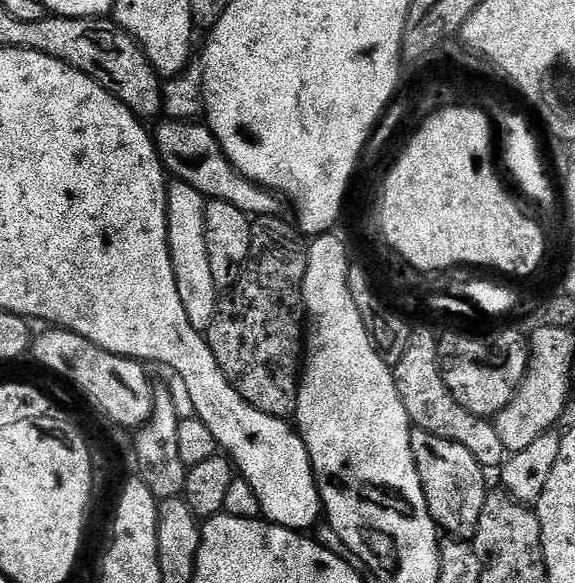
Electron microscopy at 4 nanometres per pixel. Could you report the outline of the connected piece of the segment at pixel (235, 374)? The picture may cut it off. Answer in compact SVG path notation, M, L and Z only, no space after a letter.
M262 217L250 228L250 248L246 264L242 267L242 273L238 276L233 287L229 288L226 300L224 298L217 304L215 319L212 321L210 331L207 331L206 342L210 344L212 353L218 362L218 368L222 371L224 379L233 387L235 394L245 401L249 407L254 407L258 411L268 413L277 419L289 420L298 410L298 385L300 382L300 368L304 363L304 308L302 305L302 282L306 272L306 252L303 240L299 238L293 230L289 231L278 217Z

